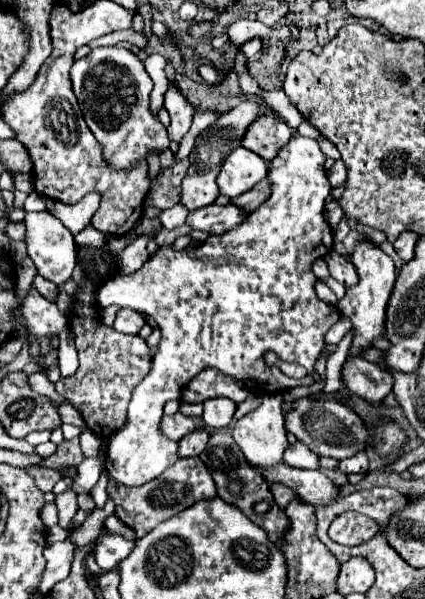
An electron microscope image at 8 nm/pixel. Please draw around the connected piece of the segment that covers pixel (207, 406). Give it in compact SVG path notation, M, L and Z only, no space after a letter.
M210 398L204 402L204 422L210 428L226 428L228 422L234 418L236 404L228 398Z

